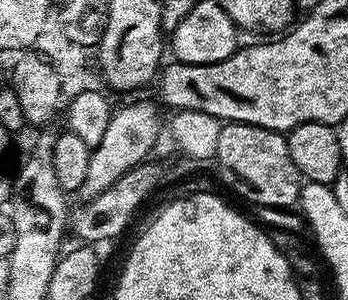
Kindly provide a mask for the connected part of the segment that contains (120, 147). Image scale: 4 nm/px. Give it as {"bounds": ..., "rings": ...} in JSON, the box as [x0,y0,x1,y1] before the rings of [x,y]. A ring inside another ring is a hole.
{"bounds":[79,100,162,198],"rings":[[[144,100],[141,104],[128,104],[125,108],[117,107],[113,111],[102,142],[92,149],[90,166],[86,169],[86,182],[82,182],[79,190],[81,197],[91,198],[102,194],[102,190],[114,186],[114,182],[118,182],[122,174],[141,167],[147,161],[144,159],[155,150],[156,143],[160,140],[160,132],[162,136],[162,120],[160,124],[159,112],[161,109],[153,104]]]}

